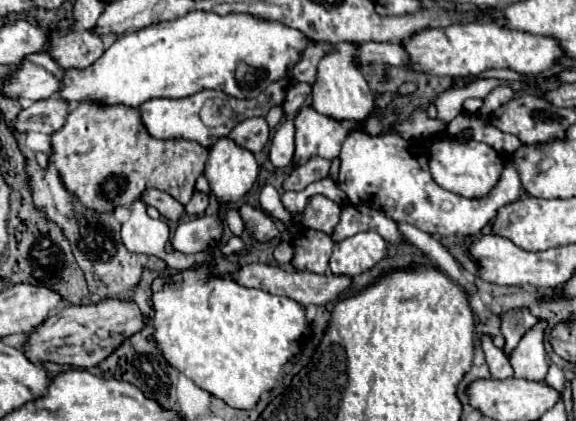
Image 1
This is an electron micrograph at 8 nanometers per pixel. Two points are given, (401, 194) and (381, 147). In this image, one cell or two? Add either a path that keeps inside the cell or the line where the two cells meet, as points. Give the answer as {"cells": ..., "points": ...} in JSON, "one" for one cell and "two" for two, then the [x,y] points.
{"cells":"one","points":[[403,194]]}

